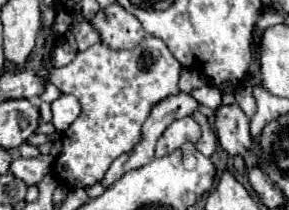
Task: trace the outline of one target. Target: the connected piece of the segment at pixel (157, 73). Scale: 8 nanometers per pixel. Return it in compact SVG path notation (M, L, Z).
M145 35L145 39L129 51L117 51L111 49L105 43L95 43L85 51L79 51L75 59L65 65L49 71L49 81L61 89L61 93L71 93L81 103L81 115L77 121L63 133L63 151L55 161L55 175L57 179L67 187L91 187L103 179L111 163L127 151L133 151L139 145L139 139L143 137L143 123L147 121L147 115L151 113L151 107L155 103L177 95L179 93L179 77L181 77L181 63L173 57L173 53L167 49L167 45L153 37Z

